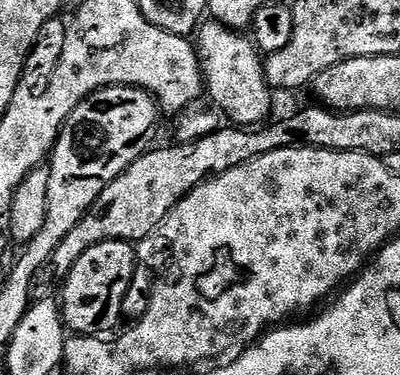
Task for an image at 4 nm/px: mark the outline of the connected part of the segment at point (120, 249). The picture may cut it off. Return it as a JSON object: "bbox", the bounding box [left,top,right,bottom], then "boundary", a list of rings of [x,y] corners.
{"bbox":[59,241,137,337],"boundary":[[[105,241],[87,250],[63,281],[65,290],[59,296],[59,312],[64,328],[78,337],[112,334],[109,332],[121,321],[121,308],[137,268],[137,251],[130,242]]]}

